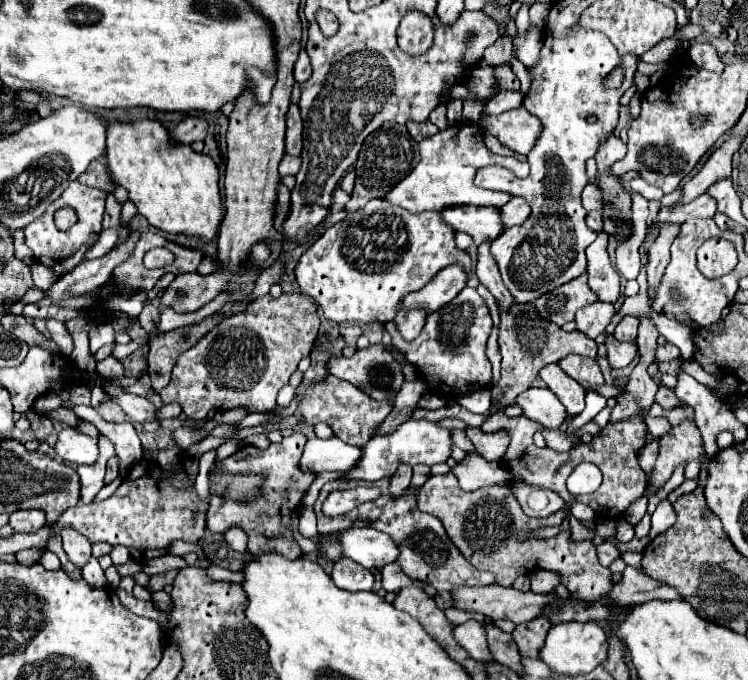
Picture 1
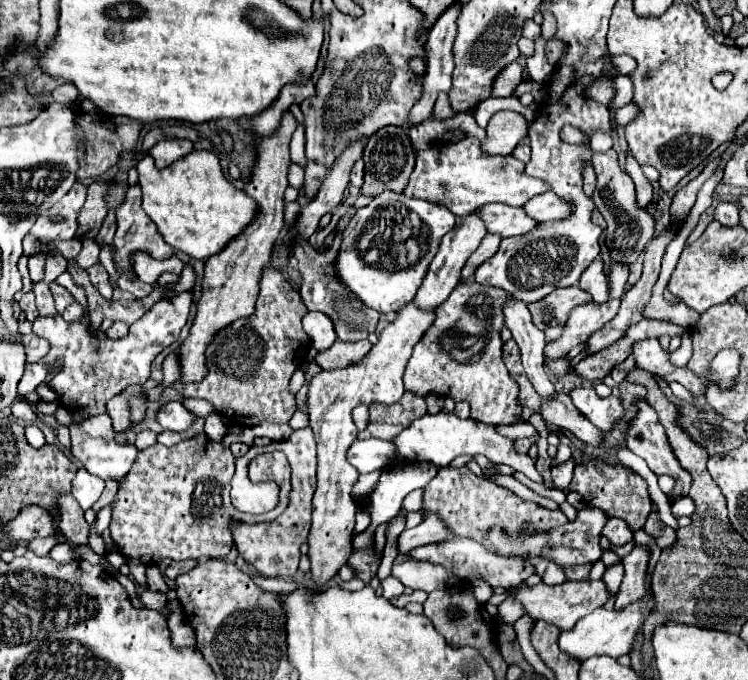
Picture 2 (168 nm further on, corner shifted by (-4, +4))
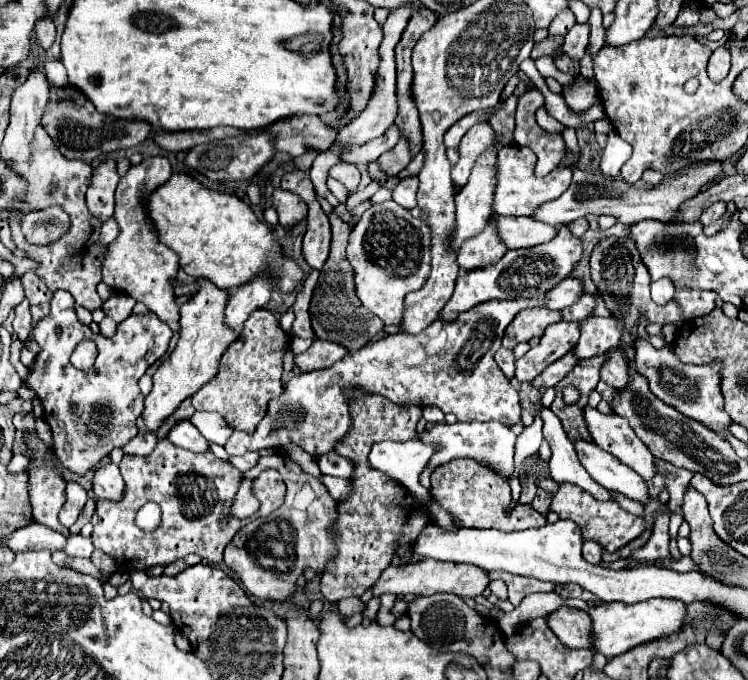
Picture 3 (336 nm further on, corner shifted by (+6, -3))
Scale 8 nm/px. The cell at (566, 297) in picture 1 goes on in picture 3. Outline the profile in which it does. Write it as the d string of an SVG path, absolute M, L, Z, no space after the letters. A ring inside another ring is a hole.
M532 308L522 310L506 328L506 334L502 338L504 348L514 348L520 342L528 342L534 336L542 336L546 326L560 322L562 314L556 310L544 310L544 308Z

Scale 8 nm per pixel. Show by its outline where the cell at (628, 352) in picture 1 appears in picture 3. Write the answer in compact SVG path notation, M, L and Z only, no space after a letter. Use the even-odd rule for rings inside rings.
M638 338L636 340L636 368L640 370L640 374L644 374L644 378L648 378L652 394L656 394L662 402L676 408L684 416L698 420L706 428L716 430L722 436L730 434L728 428L732 424L732 418L726 414L724 398L720 394L720 376L718 376L720 366L684 364L676 358L676 354L670 346L656 350L644 338Z

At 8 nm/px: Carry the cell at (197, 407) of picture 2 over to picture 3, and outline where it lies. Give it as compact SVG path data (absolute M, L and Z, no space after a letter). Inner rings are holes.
M196 412L190 422L200 430L200 434L208 442L214 442L214 444L220 444L220 446L224 446L228 442L230 434L234 432L228 426L228 422L216 412Z

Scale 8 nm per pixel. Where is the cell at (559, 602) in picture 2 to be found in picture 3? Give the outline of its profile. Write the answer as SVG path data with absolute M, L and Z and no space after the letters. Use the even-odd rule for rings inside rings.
M562 606L548 614L548 624L552 624L554 634L568 648L590 648L592 650L592 618L586 610L576 610Z

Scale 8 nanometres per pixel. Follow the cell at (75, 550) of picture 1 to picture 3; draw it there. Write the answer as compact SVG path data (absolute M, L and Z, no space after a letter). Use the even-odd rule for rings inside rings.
M34 434L26 436L26 446L30 448L30 462L26 466L26 472L28 472L28 494L32 516L40 524L60 530L62 534L70 534L60 526L56 518L60 506L66 502L66 480L52 466L56 454L48 444L44 444Z

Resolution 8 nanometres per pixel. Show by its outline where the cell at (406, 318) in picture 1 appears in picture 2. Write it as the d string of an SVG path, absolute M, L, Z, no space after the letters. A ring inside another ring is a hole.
M470 213L468 217L462 219L462 225L456 225L452 231L446 233L446 237L442 237L440 249L438 249L434 261L430 263L428 275L422 281L422 285L414 297L414 305L418 309L434 311L436 307L440 307L448 299L450 291L454 291L454 287L460 283L460 271L462 271L468 255L472 255L472 251L478 249L478 243L484 235L486 235L486 229L482 227L482 223L478 223L478 217L474 213Z

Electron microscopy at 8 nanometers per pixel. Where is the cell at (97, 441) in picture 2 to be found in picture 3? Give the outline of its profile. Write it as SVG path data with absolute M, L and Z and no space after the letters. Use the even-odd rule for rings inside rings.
M106 462L106 466L98 466L92 490L96 498L118 502L124 494L124 480L118 466L112 462Z

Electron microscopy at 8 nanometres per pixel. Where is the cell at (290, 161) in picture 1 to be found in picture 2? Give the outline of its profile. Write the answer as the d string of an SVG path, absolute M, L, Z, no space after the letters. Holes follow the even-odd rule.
M290 163L290 167L288 167L288 181L290 181L292 187L302 189L302 183L304 183L304 169L302 169L300 165L296 165L296 163Z

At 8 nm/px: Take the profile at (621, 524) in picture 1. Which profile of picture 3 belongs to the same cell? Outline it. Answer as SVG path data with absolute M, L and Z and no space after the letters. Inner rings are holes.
M584 542L582 546L582 556L586 558L586 562L592 562L594 566L600 564L600 556L602 556L602 546L596 542Z

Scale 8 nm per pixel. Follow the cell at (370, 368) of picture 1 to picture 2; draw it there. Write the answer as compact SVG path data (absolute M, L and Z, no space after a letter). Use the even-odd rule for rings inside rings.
M336 341L330 349L326 351L320 351L314 361L322 367L322 369L344 369L352 363L358 363L362 361L368 351L372 349L372 343L370 341L358 341L358 343L342 343L342 341Z

